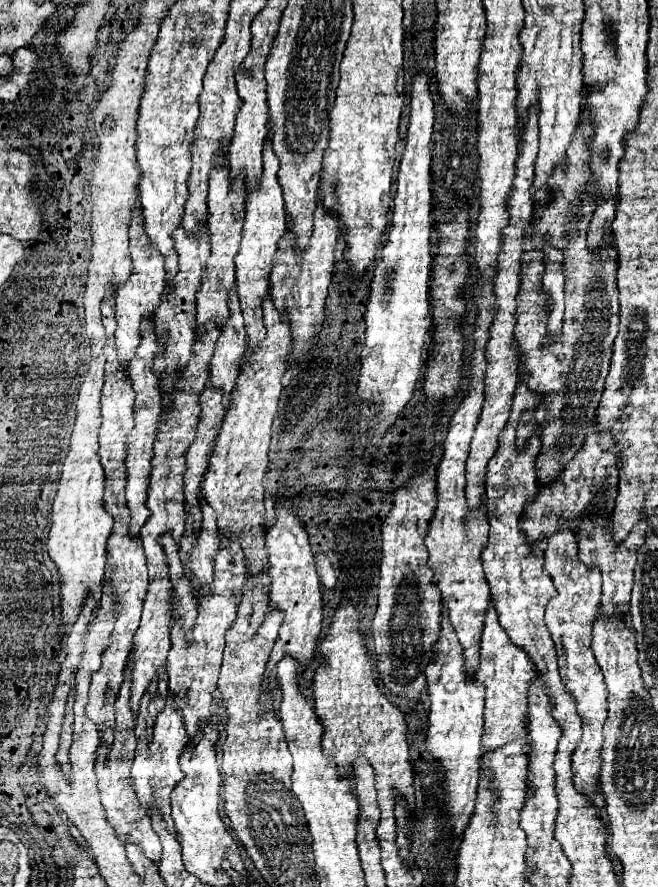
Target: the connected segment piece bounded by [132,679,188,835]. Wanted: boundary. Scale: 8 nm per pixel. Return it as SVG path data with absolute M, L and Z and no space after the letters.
M154 679L148 687L148 691L144 693L144 697L140 699L140 711L138 711L138 723L136 723L136 737L138 737L138 747L136 747L136 757L134 757L134 765L132 765L132 783L136 787L136 795L142 803L142 807L148 811L148 805L154 803L156 807L160 807L162 817L166 821L166 827L170 829L172 835L176 835L172 817L170 817L170 791L176 783L180 783L182 769L178 765L178 755L184 749L184 743L188 743L188 733L184 727L184 719L182 719L182 709L176 707L176 695L168 693L164 697L164 709L156 715L154 727L152 727L152 741L148 743L148 733L146 733L146 717L148 717L148 703L158 695L158 681Z

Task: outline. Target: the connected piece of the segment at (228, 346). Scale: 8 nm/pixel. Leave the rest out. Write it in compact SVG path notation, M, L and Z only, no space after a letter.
M236 291L232 293L232 319L228 327L222 327L222 335L218 337L214 357L210 361L210 383L214 387L222 387L224 393L232 393L240 375L240 361L246 353L246 331L244 319L238 305Z

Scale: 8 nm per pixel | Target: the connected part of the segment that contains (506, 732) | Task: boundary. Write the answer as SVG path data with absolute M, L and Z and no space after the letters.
M490 601L486 609L482 639L480 639L480 665L474 675L478 683L486 687L486 707L484 707L484 737L482 753L492 751L512 739L526 737L524 721L528 717L528 683L534 679L534 665L524 649L510 643L508 633L498 623L498 613Z

